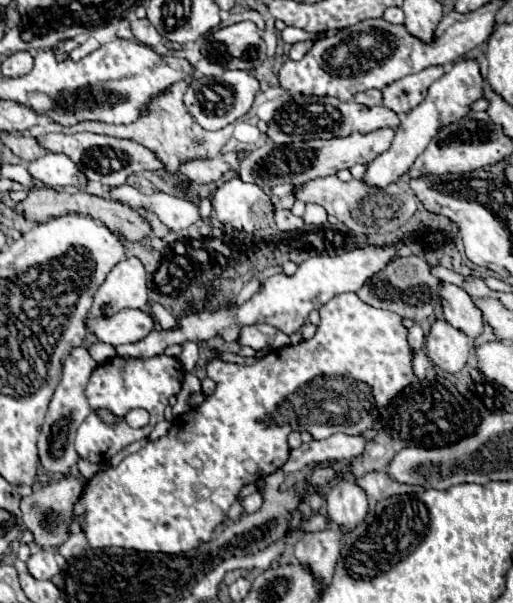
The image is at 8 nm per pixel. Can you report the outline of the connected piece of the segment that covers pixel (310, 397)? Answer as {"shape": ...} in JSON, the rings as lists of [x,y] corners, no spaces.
{"shape":[[[342,293],[336,295],[332,301],[328,301],[322,309],[320,309],[320,325],[316,329],[316,335],[308,341],[302,341],[298,345],[288,345],[282,349],[274,349],[268,355],[264,355],[260,361],[256,361],[254,365],[236,365],[236,363],[226,363],[222,359],[212,359],[208,363],[208,377],[212,381],[216,381],[216,391],[206,397],[206,401],[198,407],[192,407],[190,411],[186,411],[184,415],[176,417],[176,421],[172,423],[170,431],[160,437],[158,441],[148,441],[146,447],[142,447],[138,453],[132,453],[128,457],[122,459],[122,463],[118,467],[108,467],[100,473],[96,473],[92,479],[88,479],[88,483],[84,485],[82,497],[78,499],[76,507],[74,507],[74,517],[78,517],[80,513],[84,515],[84,533],[90,541],[90,547],[124,547],[124,549],[136,549],[136,551],[150,551],[150,553],[184,553],[190,551],[194,547],[198,547],[200,543],[206,543],[212,537],[212,531],[216,525],[220,525],[224,521],[224,515],[228,511],[228,507],[234,503],[236,495],[240,493],[240,489],[248,483],[256,483],[260,479],[264,479],[266,475],[278,471],[284,461],[288,459],[288,443],[286,437],[290,431],[298,429],[298,431],[310,431],[310,435],[314,439],[326,439],[332,433],[346,433],[346,435],[360,435],[364,429],[370,429],[374,425],[374,421],[378,419],[378,415],[386,409],[388,401],[392,397],[396,397],[404,387],[408,387],[414,381],[414,373],[412,373],[412,359],[414,353],[406,341],[408,329],[402,325],[402,317],[392,313],[392,311],[384,311],[384,309],[376,309],[372,305],[366,305],[364,301],[358,299],[356,293]]]}

